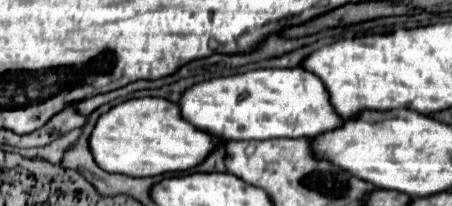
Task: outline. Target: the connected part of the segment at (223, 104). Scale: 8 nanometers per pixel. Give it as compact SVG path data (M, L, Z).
M302 66L286 70L252 70L228 78L212 78L188 88L180 106L188 122L222 140L314 138L344 124L344 118L330 104L330 94L324 82Z

